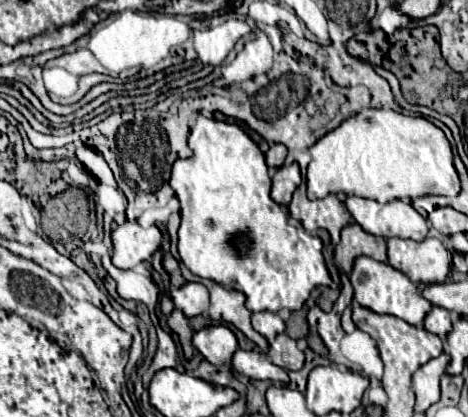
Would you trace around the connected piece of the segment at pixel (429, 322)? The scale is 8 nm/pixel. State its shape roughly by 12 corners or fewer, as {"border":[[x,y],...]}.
{"border":[[433,306],[425,330],[441,340],[451,332],[449,310]]}

